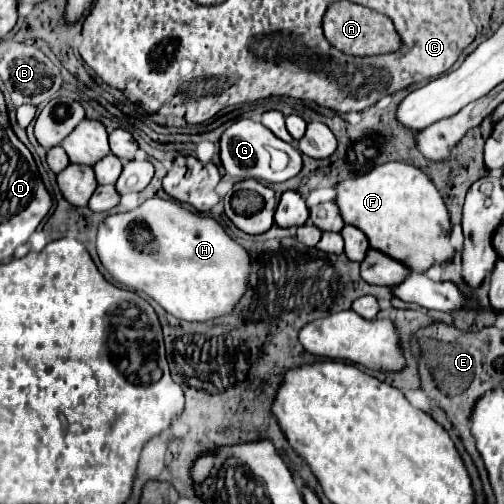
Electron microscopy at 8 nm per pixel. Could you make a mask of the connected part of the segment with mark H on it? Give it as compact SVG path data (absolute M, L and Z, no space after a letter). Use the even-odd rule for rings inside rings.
M149 198L131 212L109 214L103 218L97 228L97 254L103 268L119 286L144 299L146 296L152 298L169 314L181 320L203 322L221 314L229 314L247 288L249 254L225 234L217 220L195 214L175 200Z

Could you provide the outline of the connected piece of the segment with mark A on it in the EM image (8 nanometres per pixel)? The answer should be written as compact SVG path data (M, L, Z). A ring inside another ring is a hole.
M355 6L355 8L329 8L327 16L323 18L323 32L329 44L333 44L337 50L349 56L377 56L377 54L389 54L399 50L401 40L397 38L397 32L393 28L393 22L387 20L383 14L373 14L367 8Z

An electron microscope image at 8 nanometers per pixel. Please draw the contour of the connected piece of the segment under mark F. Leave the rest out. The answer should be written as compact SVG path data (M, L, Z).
M407 162L379 164L365 174L341 180L335 186L335 194L343 222L361 228L371 248L409 264L413 272L425 272L433 262L453 258L455 248L449 242L449 212L433 182L419 168Z

